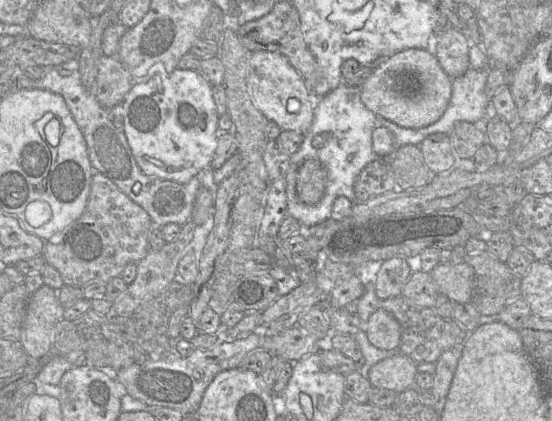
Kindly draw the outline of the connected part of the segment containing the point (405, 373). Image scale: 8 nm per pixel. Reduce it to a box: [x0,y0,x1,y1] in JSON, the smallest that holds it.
[367,353,418,394]

